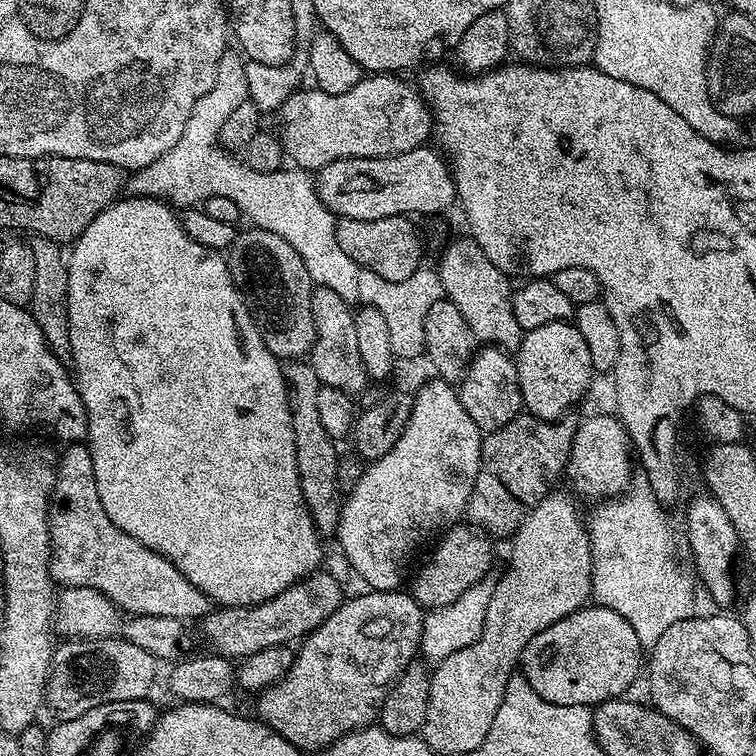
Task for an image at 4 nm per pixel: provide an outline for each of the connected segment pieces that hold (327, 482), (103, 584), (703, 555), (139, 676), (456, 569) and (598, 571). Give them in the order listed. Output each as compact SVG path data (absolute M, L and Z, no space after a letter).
M303 359L291 361L284 368L284 380L288 384L290 422L294 426L294 450L298 458L298 482L302 486L302 498L310 510L310 518L317 532L321 537L332 538L336 535L346 494L338 486L340 456L336 452L337 441L326 434L318 414L318 390L322 385L311 363Z
M72 442L59 457L56 466L56 490L54 503L50 508L48 529L52 543L52 579L57 585L66 588L84 586L90 590L98 590L110 602L114 602L121 613L134 616L157 616L158 618L178 618L185 622L203 621L209 612L213 611L213 601L209 600L178 566L174 566L162 554L142 546L130 534L126 534L106 514L102 506L102 498L98 498L98 482L94 478L94 462L92 451L87 443Z
M711 494L703 495L689 502L688 517L684 520L688 527L688 548L692 551L691 567L709 598L716 604L728 604L736 596L736 552L738 556L740 539L734 534L734 525L726 510L718 506Z
M123 638L69 639L61 648L59 645L52 654L52 669L48 672L48 685L44 691L47 711L52 711L60 720L73 720L78 718L78 714L86 714L86 710L94 710L94 706L102 706L106 702L145 699L156 680L156 667L158 661L155 656L139 646L134 646L134 642L126 642Z
M464 522L447 529L431 549L432 557L421 566L416 577L411 577L412 597L420 603L421 608L431 610L445 608L450 602L466 594L466 590L481 583L485 579L484 575L492 568L491 543L493 541L481 529Z
M633 479L623 494L597 504L600 505L593 510L592 517L589 515L586 520L588 537L592 543L591 599L599 607L614 610L614 614L622 614L622 618L634 626L634 634L638 634L641 649L650 650L669 626L674 626L674 622L689 620L697 611L697 581L693 573L687 567L684 569L676 557L676 536L672 533L672 524L664 513L667 511L656 501L647 480Z

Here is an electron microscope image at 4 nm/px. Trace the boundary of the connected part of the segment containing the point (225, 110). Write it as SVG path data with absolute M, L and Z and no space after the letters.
M225 50L222 62L218 62L218 78L214 78L210 94L198 98L198 106L194 106L186 130L182 130L182 138L178 138L166 154L154 158L150 166L133 171L127 177L127 195L151 196L153 200L162 200L173 206L196 206L215 196L230 198L230 202L238 202L241 217L249 220L247 223L251 227L278 234L278 238L286 238L286 242L298 250L298 258L306 262L313 285L334 290L338 298L355 305L359 301L358 274L361 268L350 254L342 250L342 246L338 246L337 217L318 198L315 179L304 170L259 172L245 164L239 155L229 154L218 143L226 118L230 118L230 114L234 114L246 99L245 57L239 51Z

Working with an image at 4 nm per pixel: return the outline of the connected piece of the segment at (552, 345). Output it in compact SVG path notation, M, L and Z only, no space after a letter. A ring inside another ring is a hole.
M550 322L550 326L525 332L514 359L524 408L543 420L559 420L569 415L575 409L572 407L587 394L594 377L590 349L572 322Z

